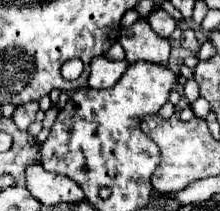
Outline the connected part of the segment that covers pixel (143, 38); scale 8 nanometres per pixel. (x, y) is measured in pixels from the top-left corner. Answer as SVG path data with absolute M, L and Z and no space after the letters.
M140 18L130 28L122 28L118 42L126 50L128 62L146 60L154 64L166 64L170 56L170 40L150 30L150 24L144 18Z

